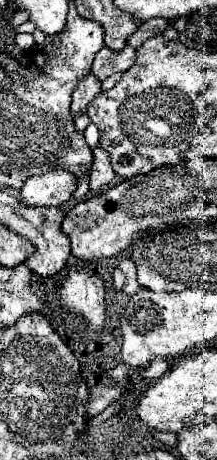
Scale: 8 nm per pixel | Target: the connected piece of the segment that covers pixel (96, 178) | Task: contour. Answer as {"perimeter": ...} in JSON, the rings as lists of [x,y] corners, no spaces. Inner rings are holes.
{"perimeter":[[[96,146],[92,150],[92,156],[94,164],[90,166],[90,190],[98,190],[102,186],[108,186],[116,178],[116,174],[110,166],[110,154],[104,148]]]}

